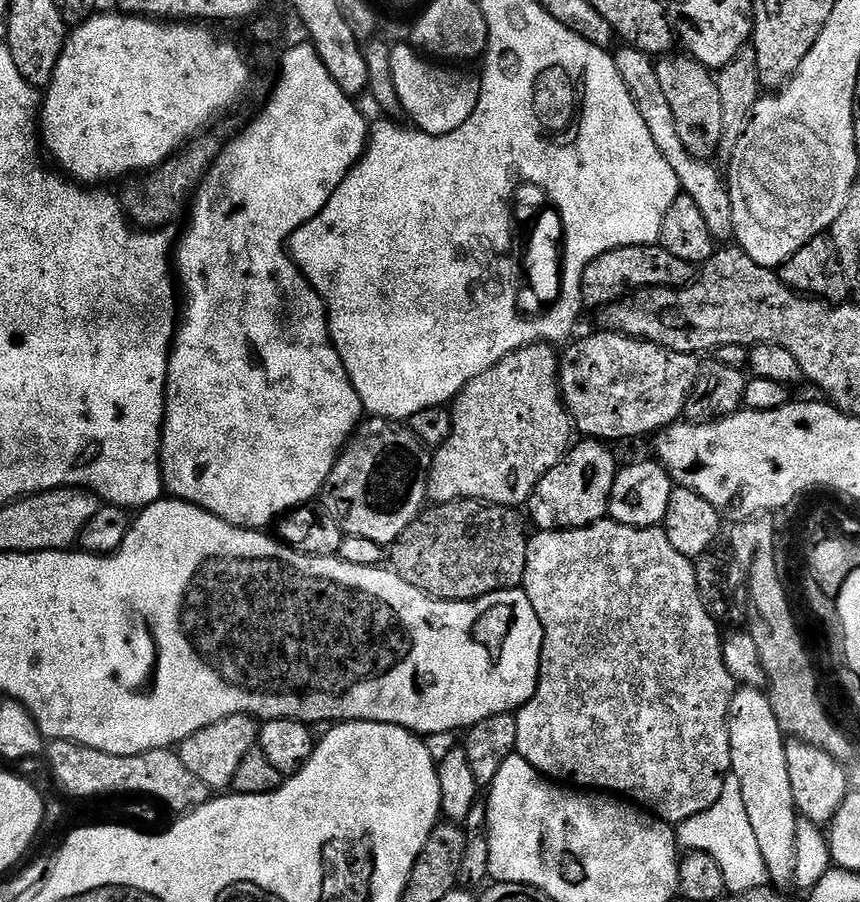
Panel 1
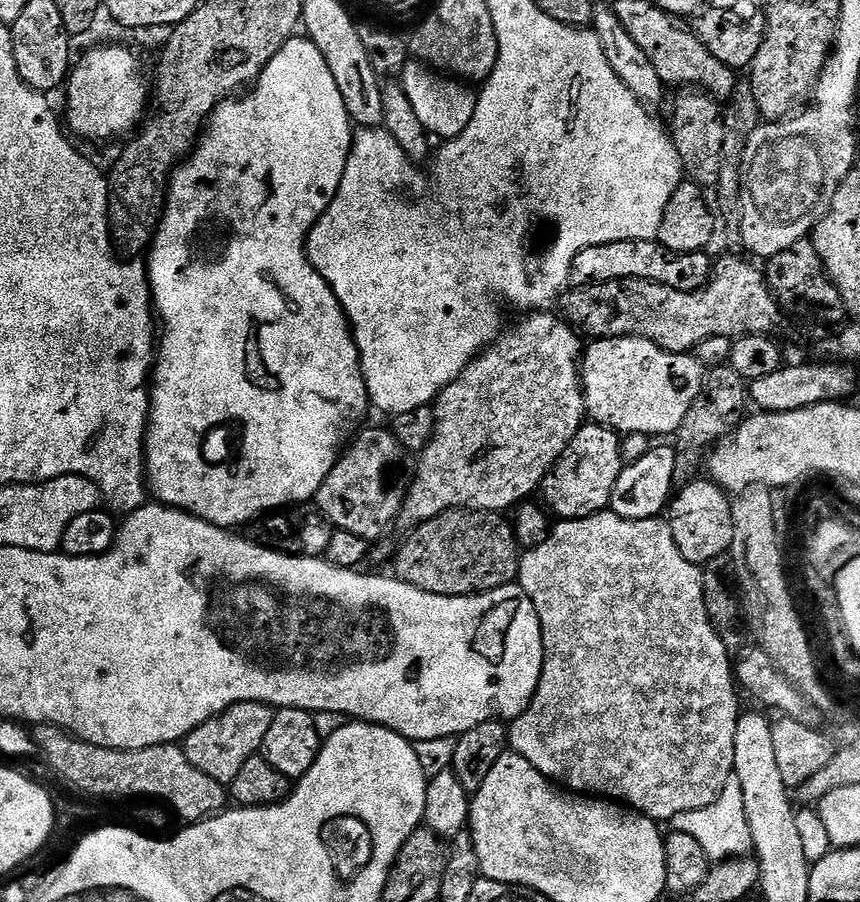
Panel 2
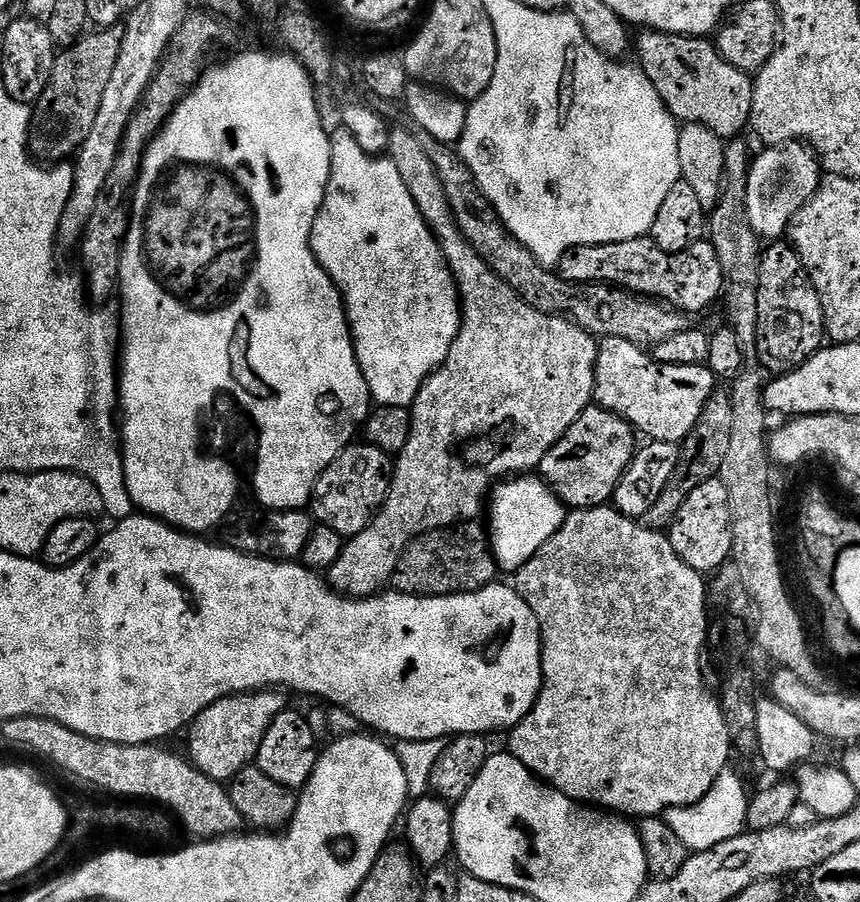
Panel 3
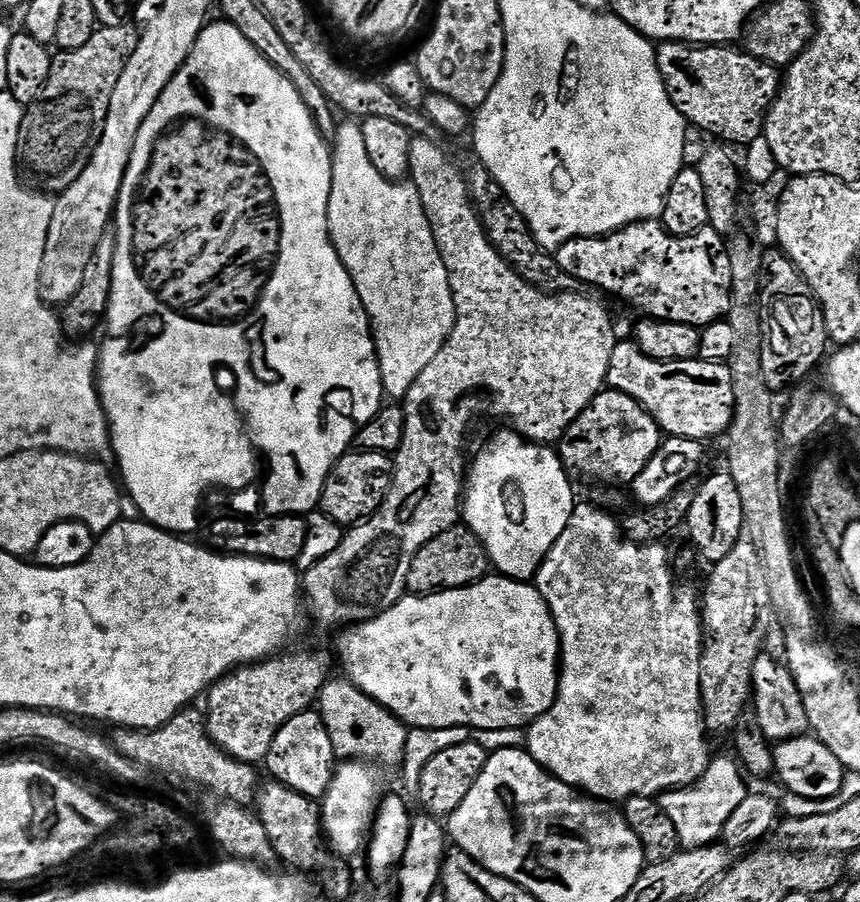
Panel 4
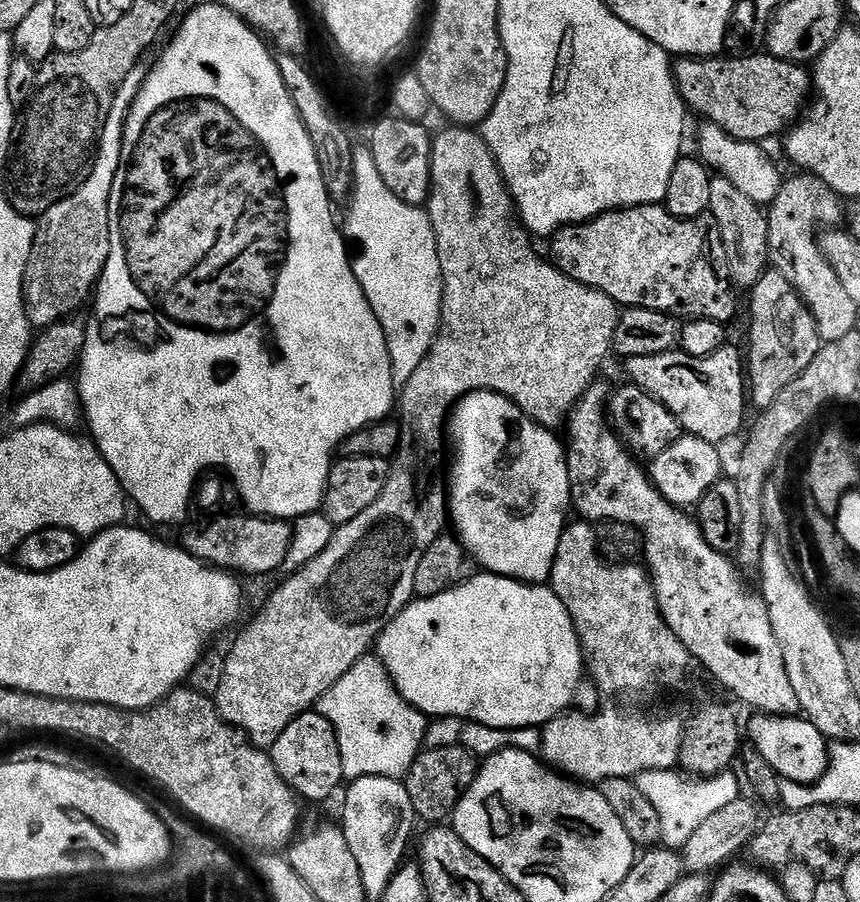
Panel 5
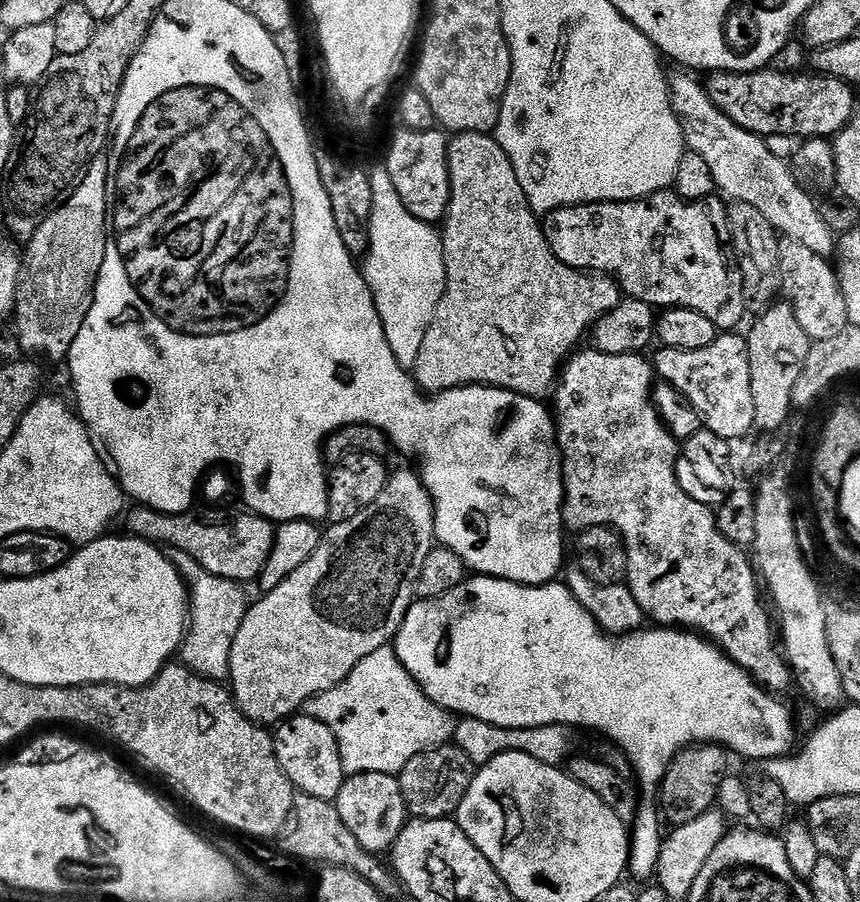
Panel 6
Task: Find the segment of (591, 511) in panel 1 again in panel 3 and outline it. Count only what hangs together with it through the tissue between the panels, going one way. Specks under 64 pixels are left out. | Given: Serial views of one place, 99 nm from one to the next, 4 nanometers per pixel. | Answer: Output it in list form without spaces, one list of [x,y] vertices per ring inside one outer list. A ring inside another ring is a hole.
[[[589,406],[566,434],[542,458],[538,472],[569,509],[598,508],[615,497],[616,487],[638,451],[637,433],[617,412]]]

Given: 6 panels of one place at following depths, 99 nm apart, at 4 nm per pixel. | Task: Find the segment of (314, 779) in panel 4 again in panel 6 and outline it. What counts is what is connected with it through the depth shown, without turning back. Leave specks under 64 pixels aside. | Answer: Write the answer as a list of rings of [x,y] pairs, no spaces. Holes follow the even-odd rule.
[[[303,714],[289,716],[275,729],[274,750],[278,766],[282,766],[286,778],[297,792],[310,794],[310,798],[335,802],[345,774],[342,754],[338,754],[338,738],[334,738],[326,722],[318,722],[318,718]]]

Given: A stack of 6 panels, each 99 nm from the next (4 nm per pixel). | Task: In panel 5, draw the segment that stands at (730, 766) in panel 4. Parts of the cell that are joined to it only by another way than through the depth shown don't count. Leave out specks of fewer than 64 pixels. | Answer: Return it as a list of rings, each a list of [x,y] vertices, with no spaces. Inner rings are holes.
[[[668,769],[666,771],[646,771],[635,777],[639,790],[646,794],[646,798],[658,810],[658,818],[662,823],[660,844],[669,850],[682,850],[686,842],[694,838],[698,828],[705,825],[714,814],[718,814],[718,810],[730,806],[730,802],[741,799],[742,780],[737,773],[737,777],[734,773],[735,771],[729,770],[717,776],[689,778],[684,774],[676,776],[675,769]]]

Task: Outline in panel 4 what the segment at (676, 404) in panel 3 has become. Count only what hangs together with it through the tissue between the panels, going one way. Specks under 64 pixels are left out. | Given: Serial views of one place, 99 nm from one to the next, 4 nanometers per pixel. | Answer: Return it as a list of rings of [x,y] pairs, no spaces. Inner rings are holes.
[[[617,342],[614,354],[610,354],[610,370],[607,387],[614,392],[621,392],[634,398],[656,419],[661,433],[669,437],[677,436],[687,440],[708,442],[711,436],[727,433],[732,427],[734,406],[734,382],[732,369],[727,363],[697,358],[695,360],[655,360],[638,347],[634,342]]]

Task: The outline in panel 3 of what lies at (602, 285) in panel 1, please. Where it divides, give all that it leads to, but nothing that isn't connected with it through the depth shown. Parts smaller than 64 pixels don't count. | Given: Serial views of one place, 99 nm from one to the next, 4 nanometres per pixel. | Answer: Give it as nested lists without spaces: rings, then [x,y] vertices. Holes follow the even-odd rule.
[[[651,238],[609,244],[583,244],[569,248],[559,257],[558,273],[572,283],[608,283],[625,285],[636,292],[661,298],[685,313],[708,308],[726,292],[722,262],[711,242],[691,244],[684,252],[667,252]]]

